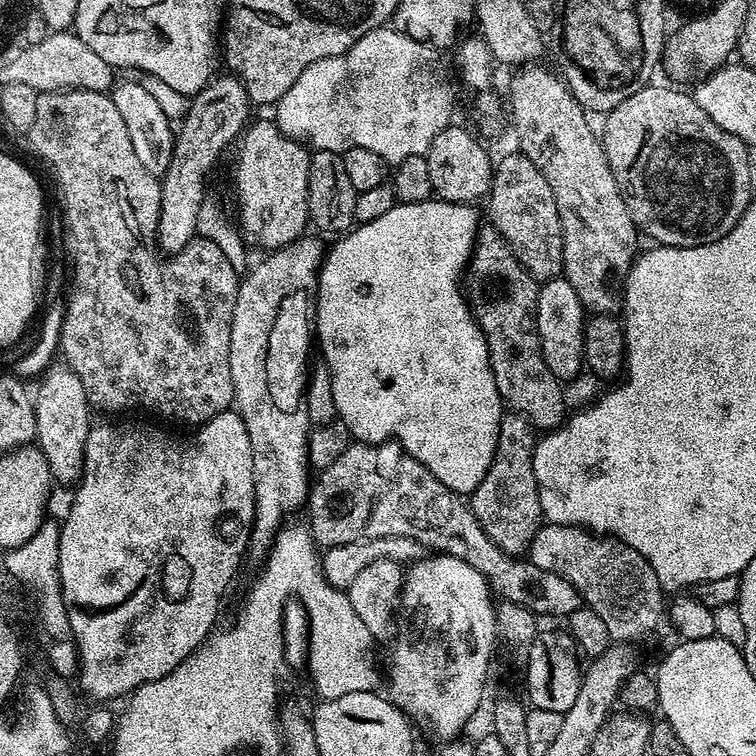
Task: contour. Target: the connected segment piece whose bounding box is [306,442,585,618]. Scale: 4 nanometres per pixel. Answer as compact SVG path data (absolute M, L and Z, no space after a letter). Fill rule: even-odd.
M354 442L334 461L334 466L323 469L317 476L320 477L317 480L315 477L308 493L306 527L312 533L313 541L321 549L346 546L346 542L357 540L358 534L414 538L418 543L423 544L425 549L435 550L445 556L453 556L474 566L474 570L478 570L478 574L484 576L488 581L489 589L501 601L529 608L537 617L567 618L574 610L585 607L583 598L569 580L550 570L542 570L527 559L515 558L501 551L486 534L486 530L482 530L469 501L461 493L451 492L442 482L438 482L438 478L434 478L434 474L430 474L430 470L426 470L426 466L422 466L422 462L418 462L418 458L411 456L400 444Z

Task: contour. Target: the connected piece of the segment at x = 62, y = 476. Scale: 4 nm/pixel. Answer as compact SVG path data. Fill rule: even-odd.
M54 362L39 377L40 384L34 388L36 406L35 443L50 466L50 474L57 485L75 485L84 473L86 438L94 423L94 409L88 403L88 395L82 386L82 378L66 362Z

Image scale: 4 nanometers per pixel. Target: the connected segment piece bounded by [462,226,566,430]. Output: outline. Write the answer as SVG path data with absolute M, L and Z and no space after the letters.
M491 226L481 227L472 259L462 277L462 291L476 325L486 338L490 366L498 394L513 413L524 416L537 430L560 427L566 419L562 381L550 374L536 329L536 303L540 284L524 269L514 250Z

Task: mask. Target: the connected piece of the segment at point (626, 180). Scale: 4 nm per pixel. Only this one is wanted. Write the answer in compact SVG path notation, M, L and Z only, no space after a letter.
M653 82L647 88L630 94L630 98L626 98L626 102L614 106L614 110L607 113L603 120L602 143L606 158L610 162L610 170L614 174L614 182L618 182L618 190L626 202L626 210L630 210L630 218L636 223L637 229L643 235L645 232L652 239L652 242L665 248L689 248L690 246L709 244L726 234L730 234L730 230L734 230L734 226L742 218L746 206L754 198L754 192L752 192L752 164L748 161L750 148L734 134L722 130L722 126L718 126L718 122L714 122L714 118L710 118L710 114L706 114L706 110L702 110L702 106L698 106L695 95L688 93L687 96L686 93L679 92L676 88L667 88L664 84Z

